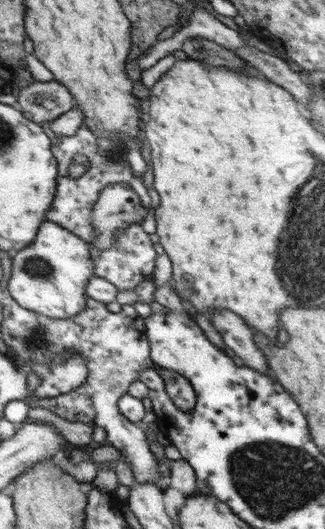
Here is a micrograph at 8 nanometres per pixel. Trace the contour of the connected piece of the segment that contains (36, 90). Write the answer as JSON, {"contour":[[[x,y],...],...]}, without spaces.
{"contour":[[[35,80],[22,88],[16,104],[21,107],[28,119],[47,122],[71,110],[77,102],[69,89],[60,82]]]}

